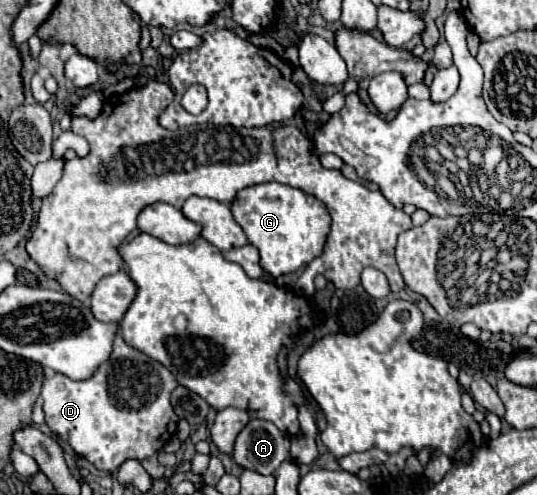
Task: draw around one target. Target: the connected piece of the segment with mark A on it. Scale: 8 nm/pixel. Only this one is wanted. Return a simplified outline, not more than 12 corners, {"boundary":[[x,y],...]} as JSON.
{"boundary":[[265,420],[237,436],[233,460],[273,474],[289,454],[289,438]]}

